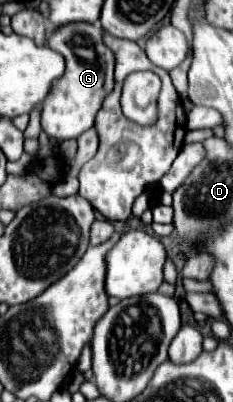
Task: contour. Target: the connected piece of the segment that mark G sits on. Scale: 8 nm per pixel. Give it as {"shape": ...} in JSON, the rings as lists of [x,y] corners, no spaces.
{"shape":[[[65,25],[65,29],[57,29],[47,39],[47,45],[65,57],[67,69],[53,85],[53,93],[49,93],[49,101],[45,101],[41,109],[41,129],[55,141],[63,143],[69,139],[77,139],[81,133],[95,125],[95,117],[105,101],[105,97],[113,91],[113,53],[101,45],[103,29],[99,25]]]}

